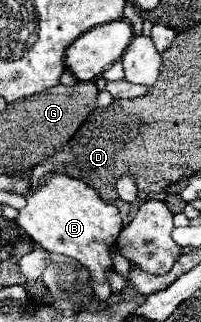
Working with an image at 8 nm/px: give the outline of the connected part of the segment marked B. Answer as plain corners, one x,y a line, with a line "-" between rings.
49,174
45,184
35,192
29,188
27,206
19,212
17,224
45,250
65,254
75,258
91,274
93,296
105,302
111,296
111,286
107,280
107,270
113,268
111,246
117,244
117,236
123,228
121,214
117,206
103,202
99,194
81,180
73,180
61,174

